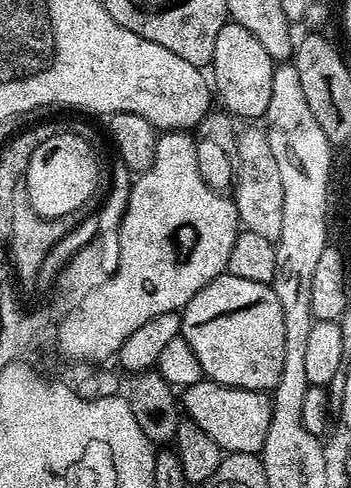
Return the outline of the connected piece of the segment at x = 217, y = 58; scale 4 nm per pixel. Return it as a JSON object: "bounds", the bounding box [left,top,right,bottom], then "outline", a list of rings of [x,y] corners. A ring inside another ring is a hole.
{"bounds":[210,22,274,122],"outline":[[[229,22],[218,30],[218,42],[214,42],[214,58],[210,65],[210,80],[215,95],[233,117],[241,116],[244,122],[256,122],[267,117],[270,106],[270,82],[274,61],[266,54],[262,42],[246,30],[246,26]]]}

